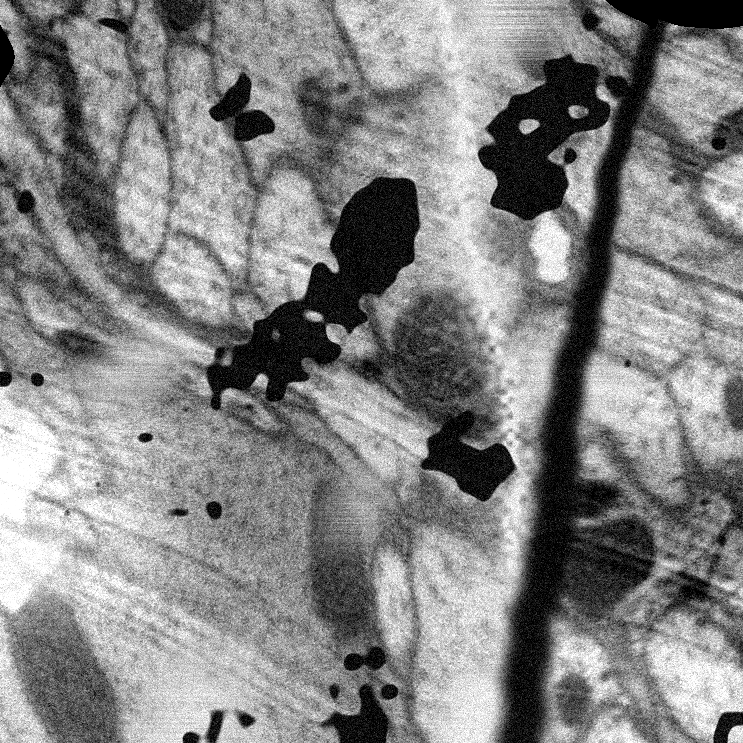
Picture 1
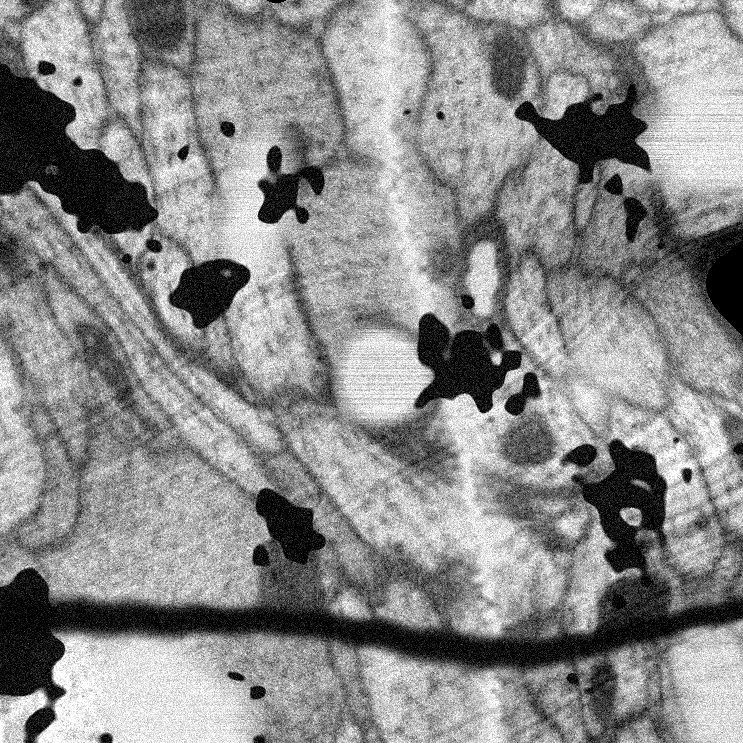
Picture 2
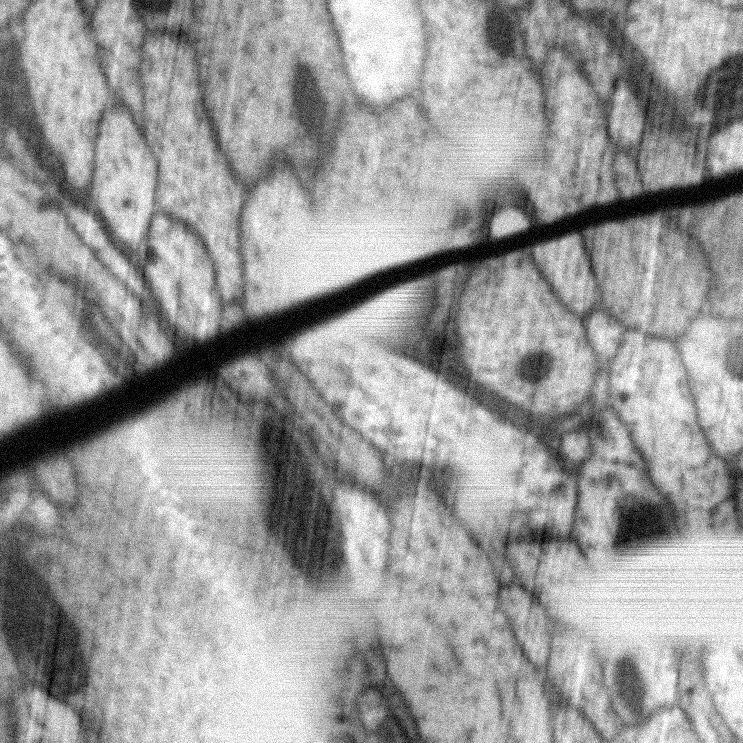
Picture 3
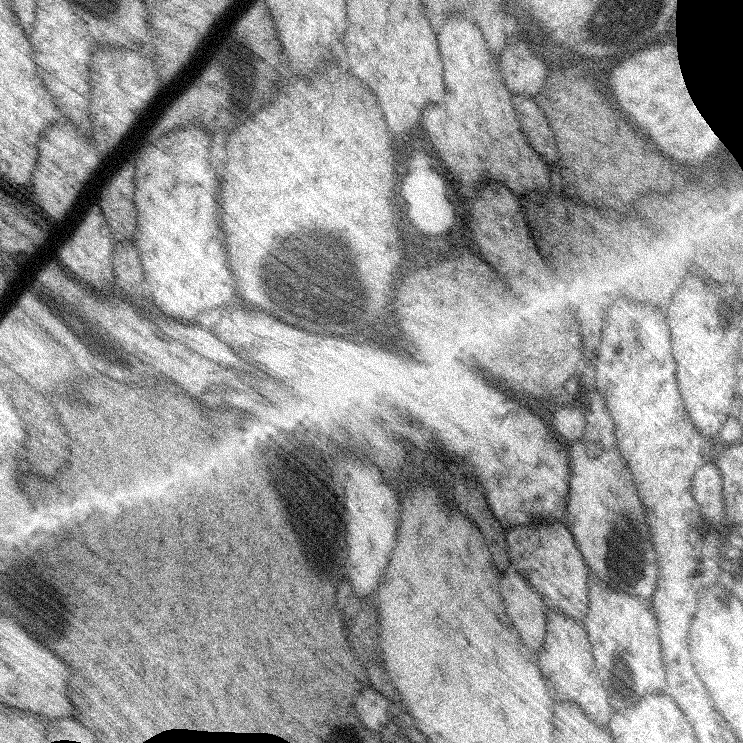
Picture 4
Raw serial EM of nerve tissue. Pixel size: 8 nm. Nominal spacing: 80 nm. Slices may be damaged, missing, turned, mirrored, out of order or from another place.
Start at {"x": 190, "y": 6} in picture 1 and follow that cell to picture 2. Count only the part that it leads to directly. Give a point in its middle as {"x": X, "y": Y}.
{"x": 162, "y": 11}

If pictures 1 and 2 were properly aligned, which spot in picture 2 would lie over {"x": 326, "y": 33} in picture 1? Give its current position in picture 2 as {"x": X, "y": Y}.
{"x": 318, "y": 75}

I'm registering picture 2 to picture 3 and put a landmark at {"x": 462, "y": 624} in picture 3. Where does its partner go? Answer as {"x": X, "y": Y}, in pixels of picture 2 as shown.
{"x": 449, "y": 674}

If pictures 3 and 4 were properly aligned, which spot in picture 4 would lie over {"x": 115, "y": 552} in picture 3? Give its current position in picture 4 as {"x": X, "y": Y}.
{"x": 114, "y": 531}

